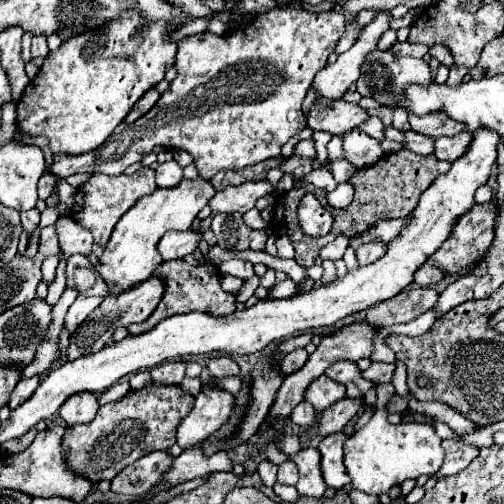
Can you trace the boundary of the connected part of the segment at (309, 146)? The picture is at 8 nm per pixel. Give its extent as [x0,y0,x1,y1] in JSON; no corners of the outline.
[294,139,316,159]

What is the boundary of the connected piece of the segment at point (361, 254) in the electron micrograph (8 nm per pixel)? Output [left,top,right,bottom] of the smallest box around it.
[356,241,386,263]

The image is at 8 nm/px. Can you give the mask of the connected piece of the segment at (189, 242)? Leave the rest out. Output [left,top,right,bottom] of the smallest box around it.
[158,229,202,261]

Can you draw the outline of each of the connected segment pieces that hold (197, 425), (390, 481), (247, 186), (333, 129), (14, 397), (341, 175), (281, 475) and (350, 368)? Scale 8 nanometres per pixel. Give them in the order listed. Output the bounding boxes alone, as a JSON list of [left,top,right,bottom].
[[176,369,234,449],[344,383,442,495],[208,181,274,213],[308,99,368,135],[8,377,40,409],[313,159,356,183],[278,459,298,485],[326,361,374,393]]

